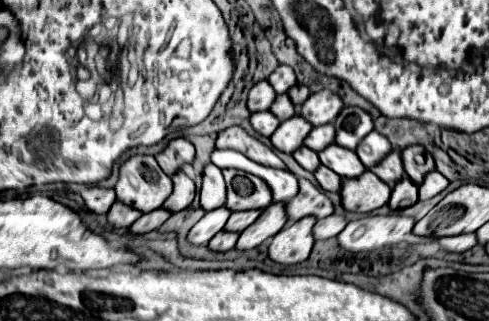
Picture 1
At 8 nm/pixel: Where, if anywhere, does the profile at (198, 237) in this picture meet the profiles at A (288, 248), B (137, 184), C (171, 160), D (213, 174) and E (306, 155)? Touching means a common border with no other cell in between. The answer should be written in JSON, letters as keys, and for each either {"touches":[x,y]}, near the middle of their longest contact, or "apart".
{"A":"apart","B":"apart","C":"apart","D":{"touches":[215,207]},"E":"apart"}

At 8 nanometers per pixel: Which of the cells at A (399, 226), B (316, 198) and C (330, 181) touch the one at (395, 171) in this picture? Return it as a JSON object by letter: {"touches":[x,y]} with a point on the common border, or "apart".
{"A":"apart","B":"apart","C":"apart"}

